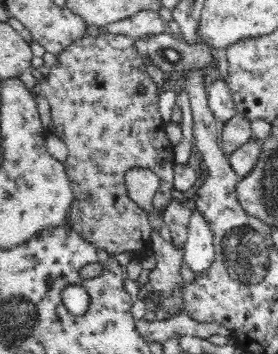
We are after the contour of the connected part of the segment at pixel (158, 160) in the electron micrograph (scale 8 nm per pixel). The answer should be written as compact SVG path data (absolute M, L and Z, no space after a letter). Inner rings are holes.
M112 33L87 35L78 39L56 56L57 63L51 67L49 75L41 79L40 95L49 103L52 124L55 127L54 135L67 147L67 157L62 164L73 190L73 203L67 215L67 225L103 250L114 254L130 251L141 257L151 249L152 231L145 210L128 196L124 182L125 173L132 167L145 167L159 175L161 185L153 197L152 206L156 213L163 213L172 201L175 155L174 146L164 134L165 123L159 114L157 87L146 71L147 66L132 46L132 41L131 37ZM139 85L147 87L147 93L143 97L136 94L136 87Z

